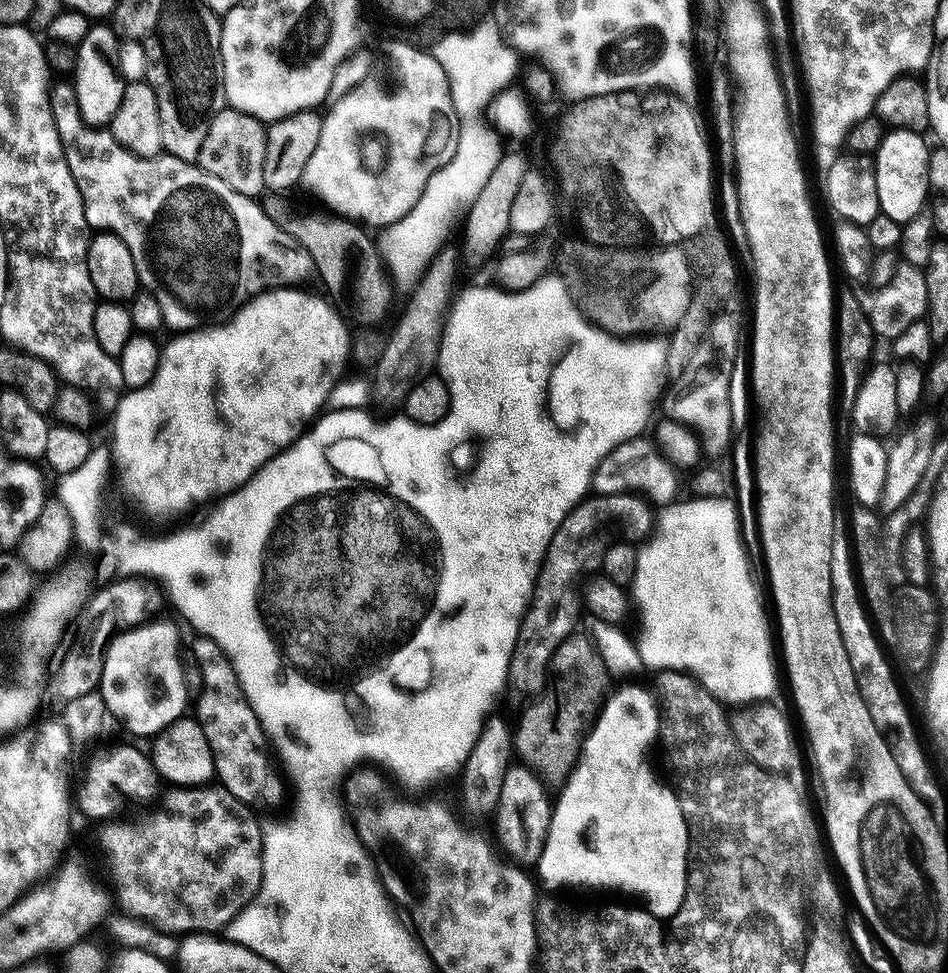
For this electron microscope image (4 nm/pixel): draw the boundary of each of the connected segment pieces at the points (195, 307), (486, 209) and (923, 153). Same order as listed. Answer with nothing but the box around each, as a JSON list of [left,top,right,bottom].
[[51,83,314,334],[462,151,530,268],[874,128,930,226]]

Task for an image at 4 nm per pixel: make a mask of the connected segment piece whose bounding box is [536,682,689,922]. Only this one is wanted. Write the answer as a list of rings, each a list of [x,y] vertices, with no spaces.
[[[636,682],[629,684],[632,684],[629,688],[620,688],[616,693],[613,691],[603,701],[594,723],[589,727],[580,749],[580,758],[576,761],[576,766],[572,769],[566,783],[559,789],[559,792],[561,791],[560,797],[557,800],[555,797],[554,807],[551,809],[550,819],[547,821],[547,824],[549,823],[548,837],[544,840],[544,849],[540,852],[540,861],[537,862],[536,868],[540,871],[541,882],[548,887],[548,890],[564,888],[567,884],[585,884],[588,888],[617,888],[620,892],[629,892],[630,895],[637,896],[641,900],[637,901],[643,905],[650,915],[664,922],[679,910],[684,898],[685,885],[688,882],[688,823],[684,820],[676,793],[661,779],[658,772],[658,777],[656,777],[655,770],[648,765],[647,752],[651,750],[652,743],[657,743],[660,729],[660,712],[657,701],[649,689],[648,693],[646,689],[639,688]]]

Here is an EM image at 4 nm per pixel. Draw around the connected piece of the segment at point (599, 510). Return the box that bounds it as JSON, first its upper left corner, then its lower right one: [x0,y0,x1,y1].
[508,492,653,694]

